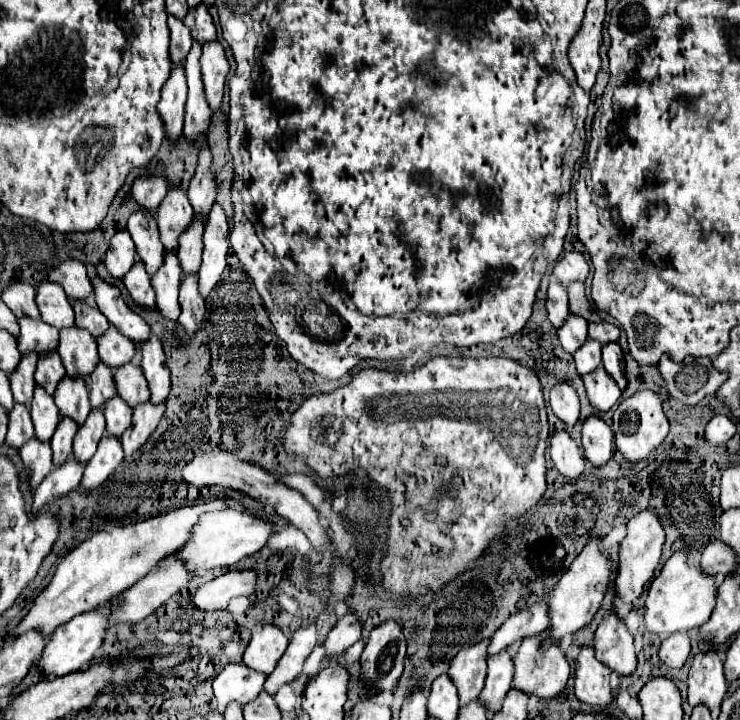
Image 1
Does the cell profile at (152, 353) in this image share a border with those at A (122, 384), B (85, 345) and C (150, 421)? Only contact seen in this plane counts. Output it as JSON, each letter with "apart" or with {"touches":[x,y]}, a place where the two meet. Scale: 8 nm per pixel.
{"A":{"touches":[146,381]},"B":"apart","C":{"touches":[157,402]}}

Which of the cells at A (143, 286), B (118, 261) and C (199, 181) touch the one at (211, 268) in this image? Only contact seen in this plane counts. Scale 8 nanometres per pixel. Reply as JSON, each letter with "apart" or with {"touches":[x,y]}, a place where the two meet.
{"A":"apart","B":"apart","C":{"touches":[210,208]}}

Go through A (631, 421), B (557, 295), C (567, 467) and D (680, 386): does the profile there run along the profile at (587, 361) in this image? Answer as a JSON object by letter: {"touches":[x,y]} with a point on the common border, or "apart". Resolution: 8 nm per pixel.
{"A":"apart","B":"apart","C":"apart","D":"apart"}

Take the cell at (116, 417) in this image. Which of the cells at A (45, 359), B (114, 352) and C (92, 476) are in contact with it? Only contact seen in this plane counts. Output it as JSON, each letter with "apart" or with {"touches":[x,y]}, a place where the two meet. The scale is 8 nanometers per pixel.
{"A":"apart","B":"apart","C":{"touches":[112,434]}}

